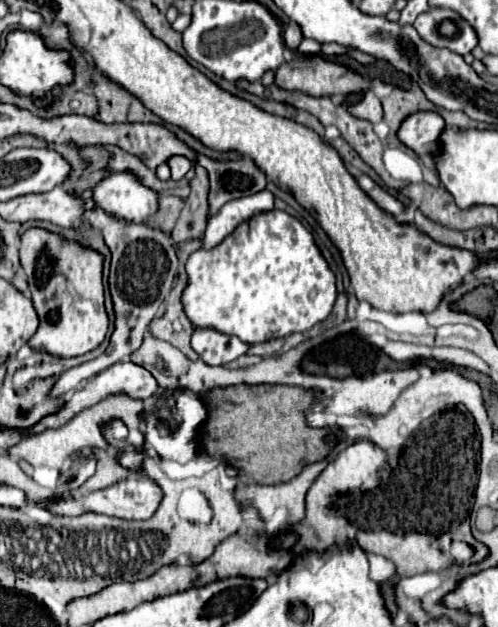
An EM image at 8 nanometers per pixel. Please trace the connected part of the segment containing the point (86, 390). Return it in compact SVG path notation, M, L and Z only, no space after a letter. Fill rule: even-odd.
M125 361L125 363L115 363L113 367L105 369L103 373L99 373L97 377L93 377L91 381L87 381L87 385L81 389L81 391L73 391L67 395L67 403L63 405L63 409L55 415L49 415L45 417L41 423L37 423L33 427L33 431L43 431L45 427L59 427L61 423L65 423L65 419L69 419L69 415L75 415L77 411L85 409L85 407L91 407L95 403L99 403L101 399L105 399L107 395L115 395L115 393L127 393L129 397L139 397L139 399L147 399L147 397L153 397L157 393L157 383L155 379L151 377L149 371L145 371L143 367L131 363L131 361Z

